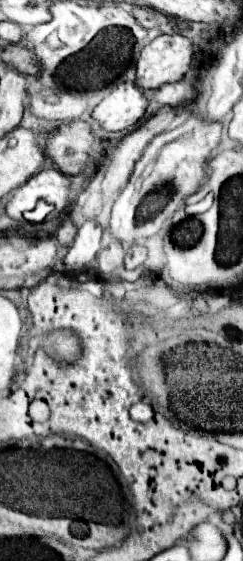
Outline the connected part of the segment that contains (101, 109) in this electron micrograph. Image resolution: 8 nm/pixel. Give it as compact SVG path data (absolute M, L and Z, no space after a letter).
M120 82L92 110L92 118L98 120L104 130L126 130L144 116L146 106L148 100L132 82Z

